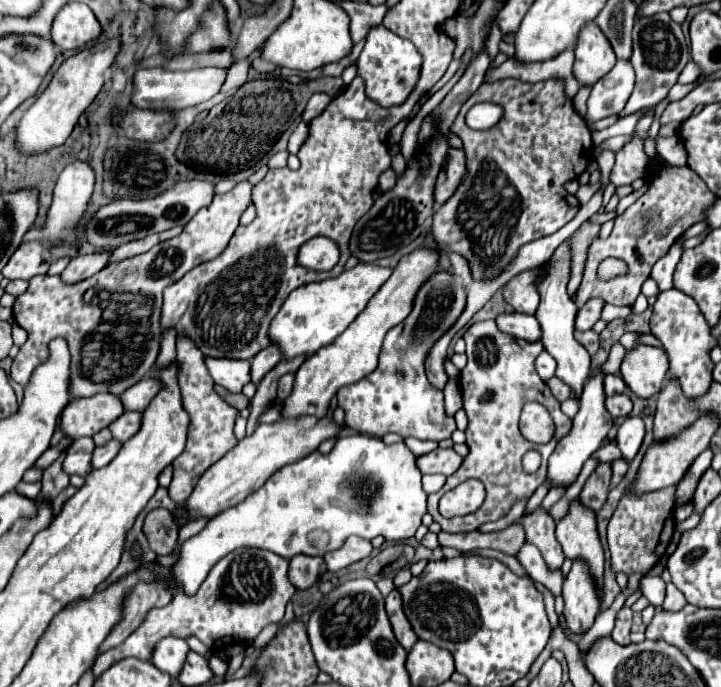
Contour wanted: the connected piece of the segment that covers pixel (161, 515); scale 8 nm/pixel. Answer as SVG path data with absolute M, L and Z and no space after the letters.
M153 509L145 517L143 533L147 535L149 547L157 555L171 555L177 545L179 525L175 523L175 515L167 509Z

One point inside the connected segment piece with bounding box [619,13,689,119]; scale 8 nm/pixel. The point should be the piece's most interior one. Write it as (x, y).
(659, 50)

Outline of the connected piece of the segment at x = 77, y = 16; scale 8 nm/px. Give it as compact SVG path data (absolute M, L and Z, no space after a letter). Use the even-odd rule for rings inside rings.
M67 3L53 19L51 41L61 49L79 49L87 41L97 39L101 25L93 11L83 3Z

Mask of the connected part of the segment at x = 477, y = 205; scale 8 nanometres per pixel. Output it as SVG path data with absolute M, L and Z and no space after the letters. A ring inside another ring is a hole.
M501 79L493 83L481 83L475 95L463 103L457 119L453 121L451 133L459 135L463 141L467 173L463 175L455 195L435 211L431 235L437 243L447 245L451 251L461 253L469 261L473 279L493 279L509 265L521 245L555 233L577 215L579 201L569 195L563 185L571 179L577 179L587 169L587 163L593 155L591 131L585 119L575 111L571 99L565 95L565 83L561 79L547 79L539 83ZM481 101L501 105L505 115L495 127L487 131L473 131L465 125L465 113Z

